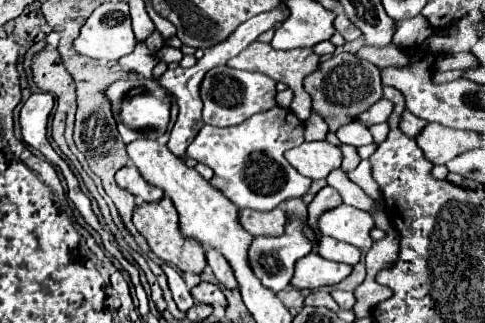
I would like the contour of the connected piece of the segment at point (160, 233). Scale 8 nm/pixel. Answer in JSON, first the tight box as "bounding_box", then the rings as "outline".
{"bounding_box":[133,198,207,274],"outline":[[[163,198],[161,202],[153,204],[141,204],[139,208],[135,208],[133,224],[139,230],[139,234],[147,240],[151,252],[165,264],[171,264],[181,272],[193,272],[193,274],[201,274],[203,268],[207,266],[203,246],[197,246],[197,242],[189,242],[189,238],[181,238],[181,234],[177,234],[177,210],[169,202],[169,198]]]}

